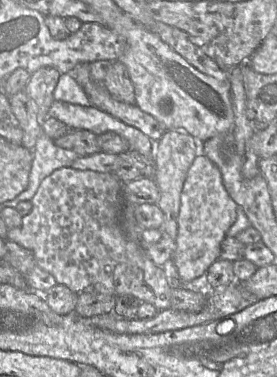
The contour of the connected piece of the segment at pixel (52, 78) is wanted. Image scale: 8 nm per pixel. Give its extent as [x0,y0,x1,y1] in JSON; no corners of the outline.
[25,67,61,121]

